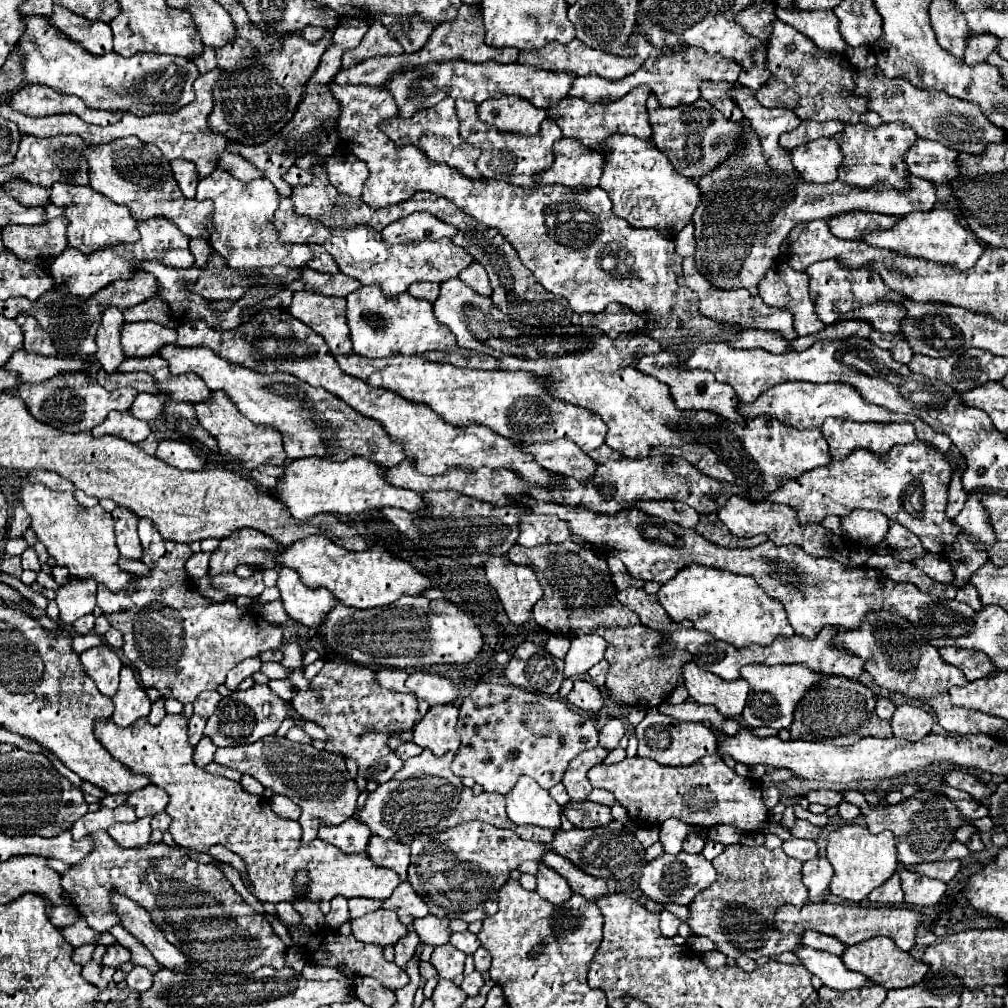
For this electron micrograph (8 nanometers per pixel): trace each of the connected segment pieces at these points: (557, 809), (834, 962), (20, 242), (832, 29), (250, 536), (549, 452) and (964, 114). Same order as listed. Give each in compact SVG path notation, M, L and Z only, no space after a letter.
M521 776L513 790L505 794L507 816L515 824L561 828L561 806L533 778Z
M799 946L793 954L799 956L801 964L813 976L821 978L821 982L829 988L851 990L851 988L871 984L863 974L847 970L845 964L841 962L841 958L835 956L835 954L829 954L829 952L823 952L823 950L813 950L813 948L807 948L807 946Z
M59 216L37 226L5 226L3 244L21 260L45 264L67 248L67 218Z
M777 8L777 18L791 24L795 30L805 34L815 42L817 48L835 54L845 54L845 40L839 34L839 22L833 10L781 10Z
M253 528L235 530L233 534L221 540L217 550L211 552L209 572L211 574L231 572L239 564L251 564L262 569L274 568L277 565L276 560L267 557L264 551L277 550L277 548L279 544L259 530Z
M565 438L543 444L521 444L521 448L525 452L531 452L543 468L553 470L561 476L577 478L579 482L593 478L593 470L597 470L597 464L591 460L591 456Z
M879 68L857 70L853 74L853 80L855 94L861 94L869 100L869 110L875 110L883 122L909 124L917 138L937 140L943 146L967 154L981 154L989 144L1005 140L1005 132L999 126L993 126L993 122L989 122L985 114L981 114L981 108L973 106L971 102L961 102L945 92L917 88L905 78L885 78Z

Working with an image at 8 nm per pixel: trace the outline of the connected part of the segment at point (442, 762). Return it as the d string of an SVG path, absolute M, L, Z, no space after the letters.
M423 750L421 756L405 760L403 768L389 782L367 796L363 810L357 810L357 818L385 840L421 834L421 830L437 826L443 818L453 814L463 790L461 778L451 772L453 756L453 752L433 756L431 750Z

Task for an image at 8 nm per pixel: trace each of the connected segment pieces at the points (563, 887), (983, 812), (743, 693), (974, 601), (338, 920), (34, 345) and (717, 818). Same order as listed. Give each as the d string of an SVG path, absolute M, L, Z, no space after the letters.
M541 862L539 864L539 874L537 874L537 894L551 904L563 904L571 898L573 890L569 888L569 884L563 876L559 876L555 870L547 868Z
M955 802L961 810L961 814L965 816L965 818L981 818L981 816L987 816L987 808L983 806L983 804L979 804L979 802Z
M687 662L683 664L683 680L689 696L695 702L711 704L727 718L741 714L749 692L749 684L743 678L729 682L699 668L695 662Z
M965 584L965 586L961 586L961 590L957 590L957 596L955 596L955 600L969 604L973 610L981 610L981 608L983 608L983 602L981 602L981 598L979 598L977 590L975 590L971 584Z
M333 898L331 902L331 912L325 916L325 922L331 930L337 930L339 924L343 924L349 918L349 910L347 910L347 898Z
M19 314L15 322L21 326L25 336L25 350L41 356L55 356L57 350L53 348L53 342L49 334L39 326L39 322L29 314Z
M719 754L705 756L687 768L669 768L653 760L633 756L617 764L597 764L587 772L593 788L611 790L633 820L645 824L661 824L667 818L679 818L695 828L713 828L729 824L743 832L759 832L769 818L769 810L761 800L761 788L751 778L737 776Z

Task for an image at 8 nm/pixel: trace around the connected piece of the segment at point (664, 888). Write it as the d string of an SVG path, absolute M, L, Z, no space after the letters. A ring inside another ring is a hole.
M681 850L675 856L663 854L663 856L651 860L641 872L639 888L643 890L645 896L649 896L655 902L661 902L661 904L673 902L673 904L687 906L695 898L695 894L705 890L705 886L711 886L715 878L717 878L717 872L715 872L713 864L703 858L703 854L689 854L689 852Z

